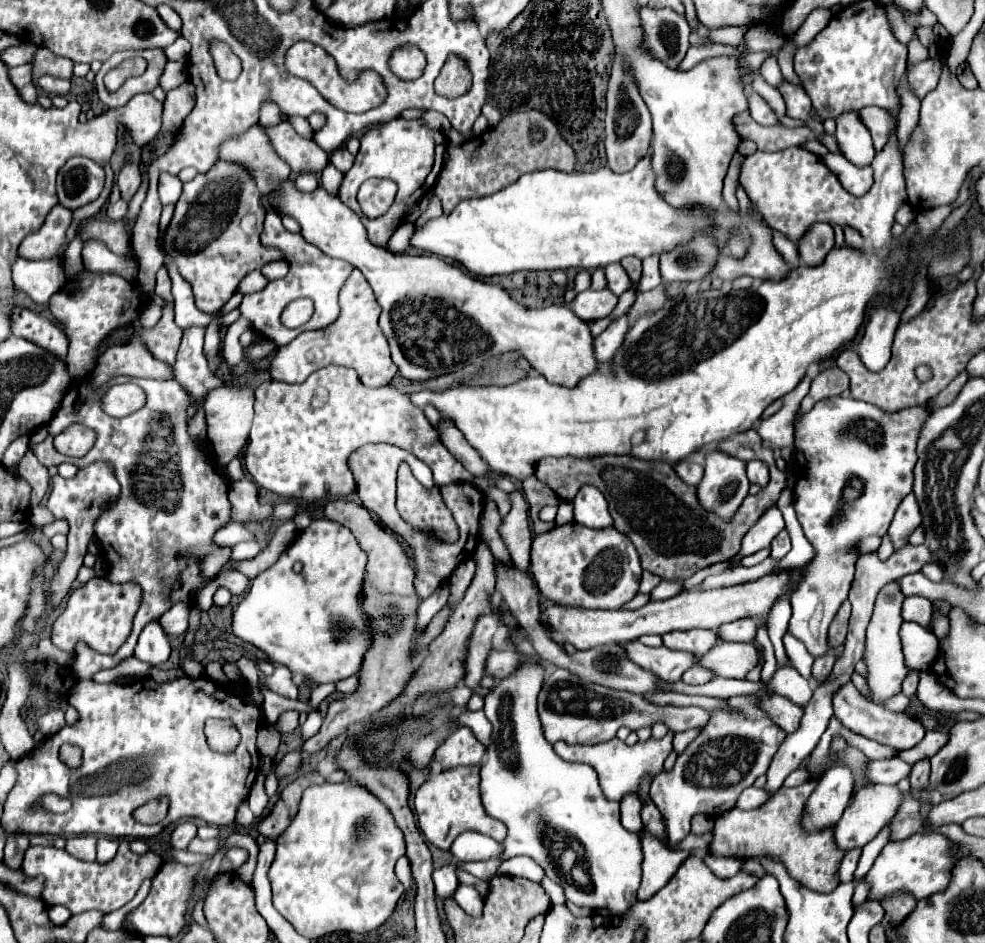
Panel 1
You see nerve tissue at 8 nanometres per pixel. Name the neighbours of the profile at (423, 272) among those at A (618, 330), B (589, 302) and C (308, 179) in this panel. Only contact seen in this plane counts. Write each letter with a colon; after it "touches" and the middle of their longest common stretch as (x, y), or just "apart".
A: touches (592, 350)
B: touches (577, 314)
C: touches (302, 191)

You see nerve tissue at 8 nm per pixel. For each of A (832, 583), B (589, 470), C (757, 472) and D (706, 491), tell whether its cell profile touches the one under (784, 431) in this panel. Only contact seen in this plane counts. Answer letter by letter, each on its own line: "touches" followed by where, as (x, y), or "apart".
A: touches (794, 432)
B: touches (765, 442)
C: apart
D: apart

